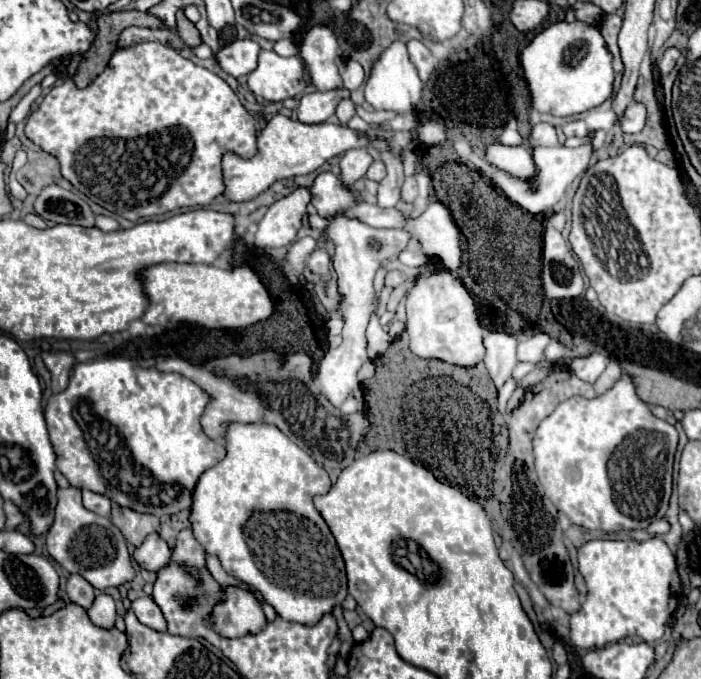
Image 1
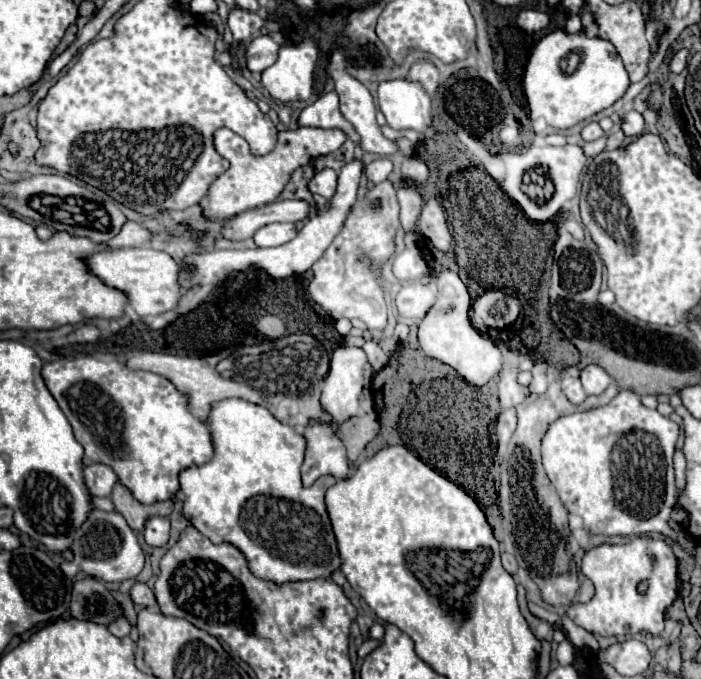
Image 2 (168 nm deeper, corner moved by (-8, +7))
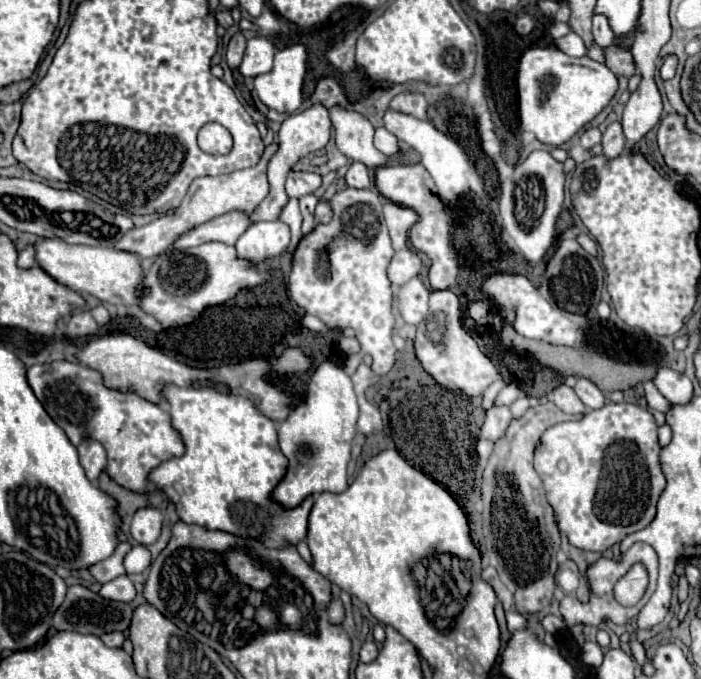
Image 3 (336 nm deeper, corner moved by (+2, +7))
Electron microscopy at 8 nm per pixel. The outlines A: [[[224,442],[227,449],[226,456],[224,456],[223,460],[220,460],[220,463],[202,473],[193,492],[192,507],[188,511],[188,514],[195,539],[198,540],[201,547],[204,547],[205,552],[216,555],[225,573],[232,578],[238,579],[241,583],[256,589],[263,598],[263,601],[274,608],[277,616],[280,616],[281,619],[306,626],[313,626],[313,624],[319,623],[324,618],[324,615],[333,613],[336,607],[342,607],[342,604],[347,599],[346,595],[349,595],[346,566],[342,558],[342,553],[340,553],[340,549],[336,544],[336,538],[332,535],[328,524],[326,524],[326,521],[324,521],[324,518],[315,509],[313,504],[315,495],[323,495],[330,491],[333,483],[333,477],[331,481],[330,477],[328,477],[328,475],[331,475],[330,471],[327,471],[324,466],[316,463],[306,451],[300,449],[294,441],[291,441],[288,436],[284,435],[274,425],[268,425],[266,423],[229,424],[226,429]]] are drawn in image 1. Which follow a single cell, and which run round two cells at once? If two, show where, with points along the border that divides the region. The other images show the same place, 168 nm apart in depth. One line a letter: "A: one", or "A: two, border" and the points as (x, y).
A: one

